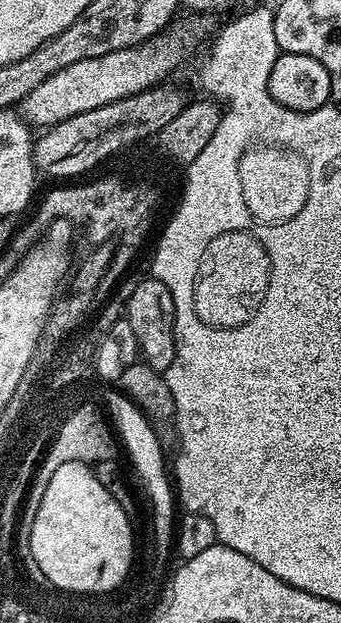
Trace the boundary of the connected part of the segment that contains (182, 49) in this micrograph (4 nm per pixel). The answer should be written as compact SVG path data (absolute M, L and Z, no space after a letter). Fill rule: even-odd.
M171 24L152 39L120 51L112 51L96 59L82 59L64 67L56 75L50 75L40 87L28 91L20 102L20 116L31 127L53 127L72 115L116 103L116 99L128 99L146 89L163 84L162 81L173 69L182 65L182 60L198 45L198 29L194 25Z

